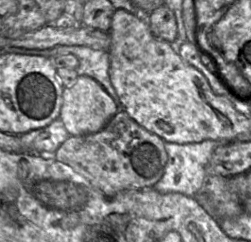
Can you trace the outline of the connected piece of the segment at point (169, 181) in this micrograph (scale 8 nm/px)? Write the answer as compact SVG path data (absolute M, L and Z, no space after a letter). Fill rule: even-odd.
M203 140L197 143L178 144L165 142L167 162L160 180L153 186L160 193L177 192L195 197L200 205L213 217L215 206L210 196L204 191L205 179L208 175L208 164L216 148L231 141Z

